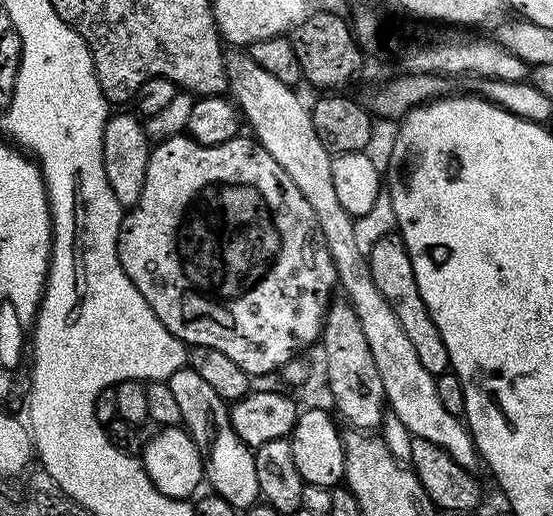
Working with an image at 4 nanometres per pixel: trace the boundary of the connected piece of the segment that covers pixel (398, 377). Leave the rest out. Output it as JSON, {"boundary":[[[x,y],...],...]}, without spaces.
{"boundary":[[[236,49],[225,58],[224,71],[228,75],[228,91],[241,116],[252,126],[251,134],[286,169],[286,177],[298,185],[298,193],[306,197],[310,209],[314,209],[314,217],[318,217],[318,225],[322,225],[322,237],[326,237],[326,245],[330,249],[330,257],[334,257],[336,278],[343,298],[358,313],[358,321],[362,325],[362,334],[370,344],[370,353],[374,356],[374,365],[378,365],[378,377],[382,377],[382,389],[387,406],[396,414],[398,421],[406,425],[406,429],[417,439],[425,439],[438,445],[458,465],[467,471],[475,472],[482,460],[476,452],[476,443],[472,432],[457,416],[446,413],[442,400],[438,397],[438,389],[433,375],[422,369],[418,362],[418,353],[414,353],[414,344],[406,337],[406,329],[402,329],[398,317],[394,317],[394,309],[390,309],[390,301],[378,293],[378,285],[374,285],[374,277],[370,273],[367,254],[360,252],[360,239],[356,236],[354,217],[342,209],[334,190],[334,173],[332,172],[333,152],[318,141],[318,133],[314,133],[312,112],[295,94],[293,88],[286,86],[274,73],[266,73],[262,65],[252,60],[251,54]]]}

